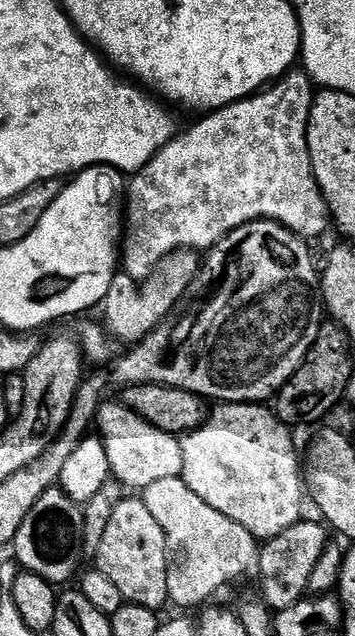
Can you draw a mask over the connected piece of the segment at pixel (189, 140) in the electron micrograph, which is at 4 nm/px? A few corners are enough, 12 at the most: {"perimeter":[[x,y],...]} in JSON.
{"perimeter":[[304,69],[182,129],[127,186],[124,273],[331,226]]}

